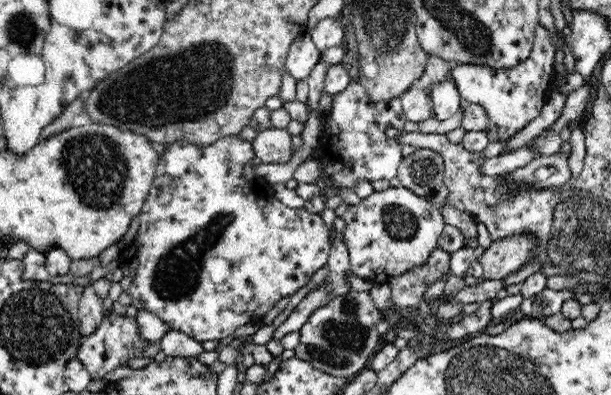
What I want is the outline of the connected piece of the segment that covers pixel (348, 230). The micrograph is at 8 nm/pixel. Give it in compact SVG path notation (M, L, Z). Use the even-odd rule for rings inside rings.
M403 187L374 191L360 203L350 204L343 219L346 222L343 237L351 271L376 285L388 283L390 278L423 265L437 247L445 227L439 206Z

